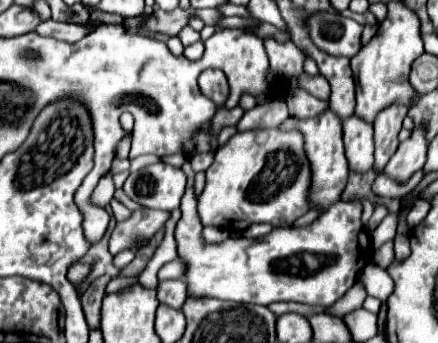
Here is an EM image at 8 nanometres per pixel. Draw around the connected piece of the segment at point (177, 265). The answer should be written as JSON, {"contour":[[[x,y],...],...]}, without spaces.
{"contour":[[[178,259],[166,263],[160,273],[158,273],[158,279],[164,281],[164,279],[184,279],[184,263],[180,263]]]}

